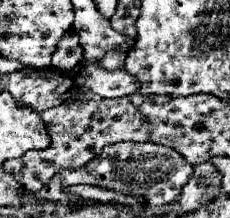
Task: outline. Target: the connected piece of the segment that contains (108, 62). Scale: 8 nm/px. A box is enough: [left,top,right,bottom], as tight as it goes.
[99,48,127,70]

